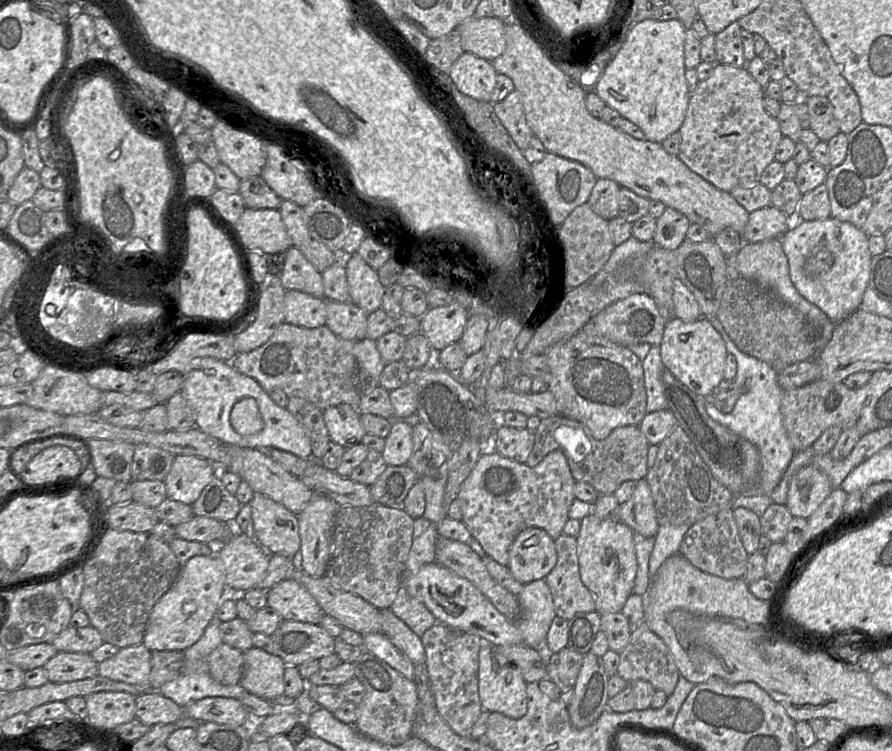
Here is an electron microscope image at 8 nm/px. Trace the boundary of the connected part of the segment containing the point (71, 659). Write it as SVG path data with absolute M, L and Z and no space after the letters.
M58 652L43 666L48 680L55 683L65 683L98 675L98 663L90 653Z

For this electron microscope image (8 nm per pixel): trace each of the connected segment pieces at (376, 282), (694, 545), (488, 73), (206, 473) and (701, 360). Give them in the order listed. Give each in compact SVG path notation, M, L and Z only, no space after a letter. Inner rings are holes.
M356 252L344 261L351 302L367 314L381 308L386 288L381 284L377 270L370 267Z
M732 508L721 510L693 524L682 540L679 553L701 571L724 579L744 578L749 557L741 541Z
M463 52L449 71L450 79L461 93L483 102L490 102L496 74L491 61L471 52Z
M176 455L164 479L167 498L191 506L216 473L217 467L204 458Z
M675 316L669 319L665 324L660 353L664 367L702 397L708 396L723 380L725 359L728 354L725 342L704 317L693 322L685 322Z

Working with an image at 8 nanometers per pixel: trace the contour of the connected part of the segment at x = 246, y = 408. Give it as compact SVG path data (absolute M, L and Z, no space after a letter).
M242 398L232 407L230 423L234 431L242 436L258 434L264 422L254 398Z

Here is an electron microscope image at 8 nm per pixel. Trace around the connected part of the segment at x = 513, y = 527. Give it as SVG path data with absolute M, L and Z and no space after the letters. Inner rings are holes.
M561 450L551 451L534 467L506 458L498 452L483 453L457 495L462 521L487 556L501 565L507 565L509 547L523 530L541 528L554 540L563 534L563 527L569 519L569 508L575 499L575 483Z

